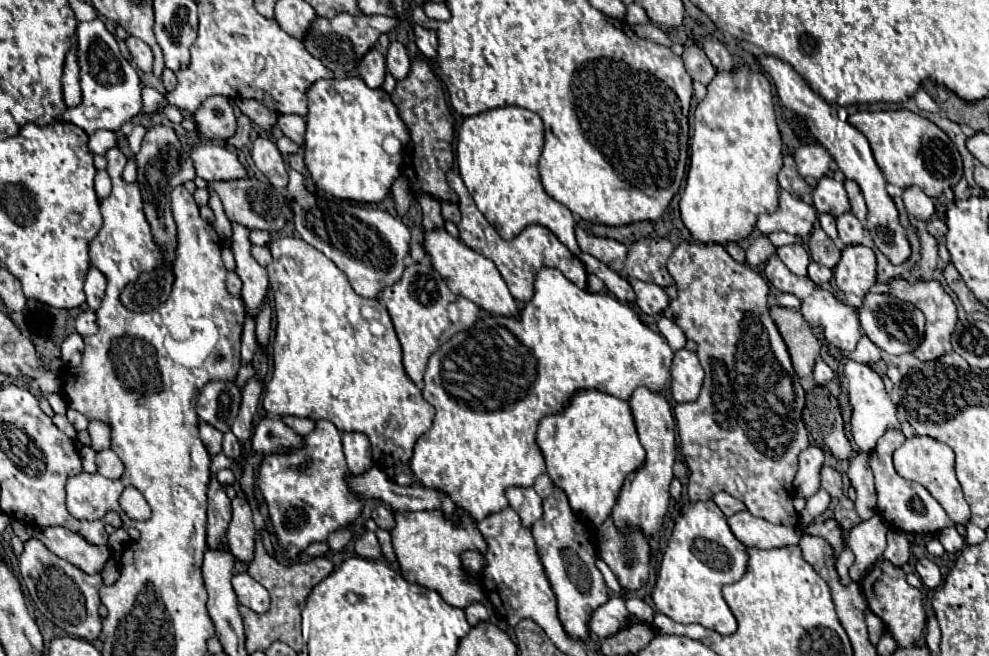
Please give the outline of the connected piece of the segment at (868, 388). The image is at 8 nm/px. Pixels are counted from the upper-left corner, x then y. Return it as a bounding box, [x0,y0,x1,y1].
[845,361,899,453]

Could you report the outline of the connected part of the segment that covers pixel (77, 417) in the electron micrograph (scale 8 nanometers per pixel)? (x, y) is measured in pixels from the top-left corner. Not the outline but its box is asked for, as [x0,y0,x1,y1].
[67,409,89,431]

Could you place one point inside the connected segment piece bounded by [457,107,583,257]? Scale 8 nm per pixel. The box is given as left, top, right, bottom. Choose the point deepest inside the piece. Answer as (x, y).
(497, 151)

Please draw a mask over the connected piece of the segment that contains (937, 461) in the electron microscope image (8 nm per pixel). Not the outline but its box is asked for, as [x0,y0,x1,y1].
[893,435,969,525]

